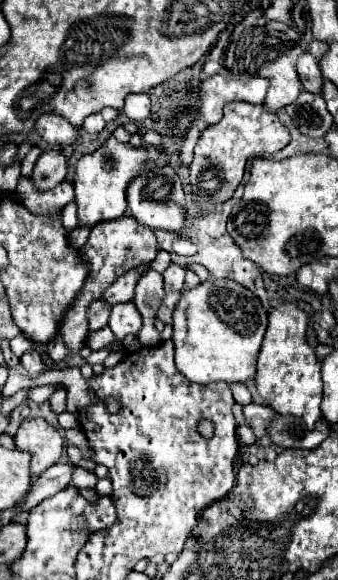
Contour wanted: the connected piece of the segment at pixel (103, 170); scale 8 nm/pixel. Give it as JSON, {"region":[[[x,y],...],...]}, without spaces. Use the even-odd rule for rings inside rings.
{"region":[[[182,115],[178,121],[182,123],[182,127],[176,131],[174,129],[174,137],[164,137],[162,147],[144,147],[144,149],[134,149],[128,143],[120,143],[113,135],[106,141],[104,147],[100,147],[96,153],[92,155],[84,155],[74,169],[74,201],[78,207],[78,227],[94,227],[96,223],[102,221],[112,221],[124,215],[126,211],[126,195],[124,195],[124,187],[128,187],[128,179],[132,179],[132,175],[136,175],[136,171],[144,171],[144,167],[158,167],[158,165],[166,165],[168,163],[168,153],[164,151],[164,147],[168,145],[168,139],[182,139],[188,131],[188,123],[190,123],[190,115]],[[104,155],[112,155],[112,167],[108,167],[106,163],[102,163]]]}

